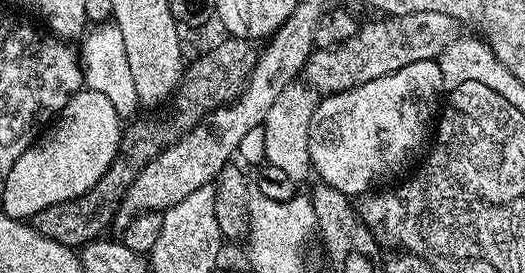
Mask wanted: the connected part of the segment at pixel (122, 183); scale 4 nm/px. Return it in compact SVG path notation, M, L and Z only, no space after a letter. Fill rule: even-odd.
M227 36L226 41L211 47L202 53L194 62L185 66L182 81L174 90L174 96L168 102L170 114L161 117L161 112L150 111L147 117L135 116L134 122L127 124L122 131L122 142L114 162L108 171L84 195L64 203L52 203L52 207L44 207L44 211L36 211L32 219L34 230L48 239L56 239L56 243L64 243L69 249L78 251L90 241L99 240L106 228L114 225L114 216L118 213L128 187L140 175L142 168L160 151L174 144L182 134L206 118L214 109L222 109L230 105L244 91L248 79L258 62L259 50L254 49L255 42L244 37ZM138 117L138 118L137 118Z

